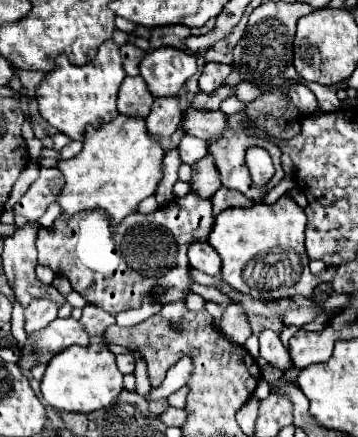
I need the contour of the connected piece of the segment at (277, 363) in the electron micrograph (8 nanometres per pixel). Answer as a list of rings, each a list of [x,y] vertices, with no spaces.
[[[263,329],[259,333],[259,345],[261,345],[261,357],[263,359],[267,359],[273,367],[277,367],[281,371],[287,371],[289,353],[287,353],[287,349],[281,343],[279,333],[275,333],[271,329]]]

